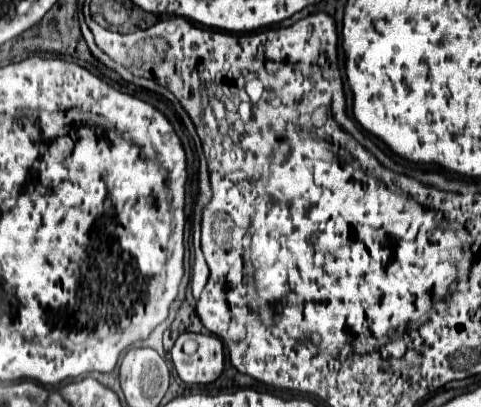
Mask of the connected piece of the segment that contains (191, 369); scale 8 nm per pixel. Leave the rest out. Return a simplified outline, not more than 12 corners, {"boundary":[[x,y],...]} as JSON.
{"boundary":[[182,333],[170,355],[188,385],[224,369],[216,335]]}

